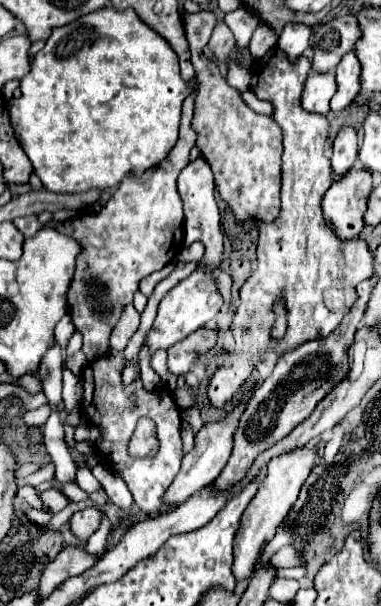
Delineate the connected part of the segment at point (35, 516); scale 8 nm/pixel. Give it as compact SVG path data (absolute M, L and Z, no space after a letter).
M29 508L26 511L26 515L33 523L38 524L40 527L45 527L53 516L53 514L48 511L38 511L34 508Z

